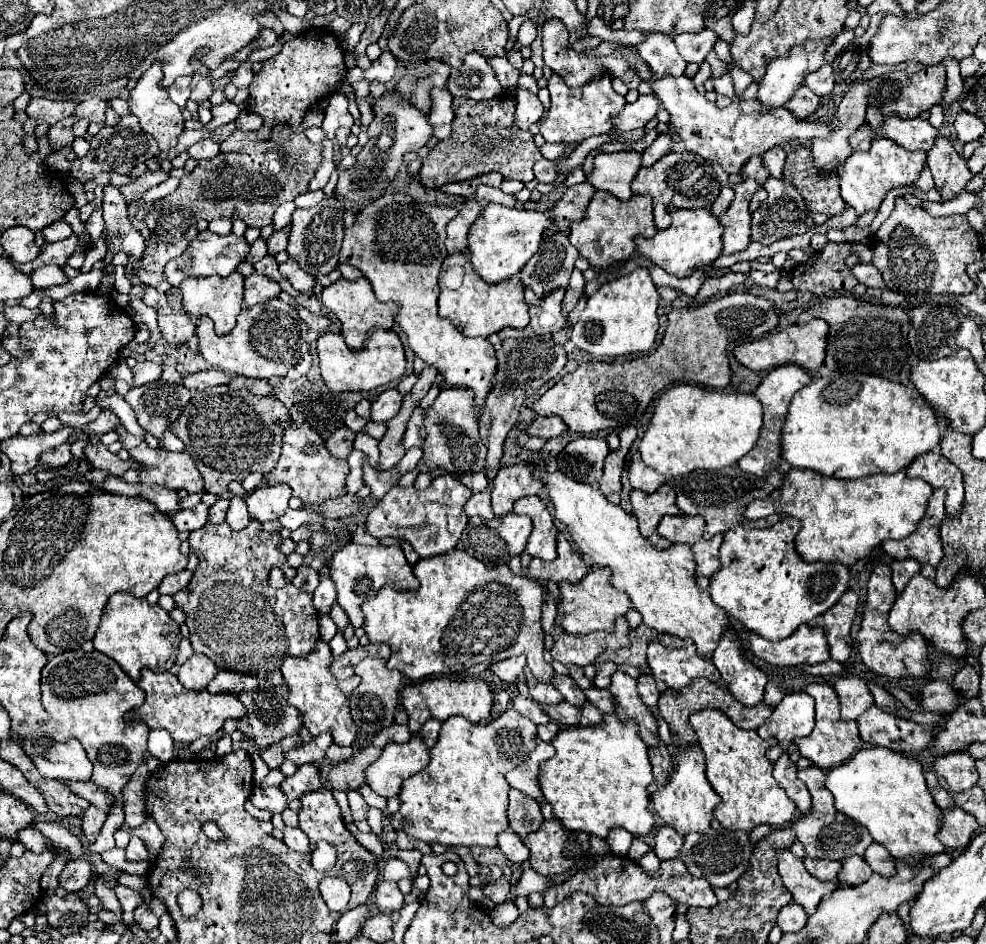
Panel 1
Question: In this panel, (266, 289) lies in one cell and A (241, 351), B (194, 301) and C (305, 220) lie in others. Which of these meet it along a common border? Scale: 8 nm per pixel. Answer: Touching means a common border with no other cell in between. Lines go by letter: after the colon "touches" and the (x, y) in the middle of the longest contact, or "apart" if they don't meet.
A: touches (261, 301)
B: touches (243, 293)
C: apart

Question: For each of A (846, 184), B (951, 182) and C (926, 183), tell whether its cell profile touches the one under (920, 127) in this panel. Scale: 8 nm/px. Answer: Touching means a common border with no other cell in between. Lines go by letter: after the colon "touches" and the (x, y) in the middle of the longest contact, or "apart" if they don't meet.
A: touches (903, 146)
B: touches (933, 142)
C: apart

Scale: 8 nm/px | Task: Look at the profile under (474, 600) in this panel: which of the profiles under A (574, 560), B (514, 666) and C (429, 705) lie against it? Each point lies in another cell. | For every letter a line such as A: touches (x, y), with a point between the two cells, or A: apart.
A: touches (534, 579)
B: touches (509, 657)
C: touches (444, 677)

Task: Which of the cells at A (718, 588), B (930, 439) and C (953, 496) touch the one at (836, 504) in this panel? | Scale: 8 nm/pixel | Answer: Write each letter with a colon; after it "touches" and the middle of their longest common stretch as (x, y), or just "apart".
A: touches (797, 551)
B: touches (846, 479)
C: touches (919, 478)

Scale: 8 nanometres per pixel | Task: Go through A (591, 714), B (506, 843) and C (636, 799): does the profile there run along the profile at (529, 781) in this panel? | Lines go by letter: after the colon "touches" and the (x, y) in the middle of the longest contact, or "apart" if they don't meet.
A: apart
B: apart
C: touches (539, 769)

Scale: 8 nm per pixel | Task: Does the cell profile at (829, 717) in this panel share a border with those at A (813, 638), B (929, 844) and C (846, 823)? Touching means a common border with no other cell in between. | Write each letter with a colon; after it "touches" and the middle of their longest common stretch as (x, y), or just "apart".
A: apart
B: touches (847, 759)
C: touches (820, 768)

